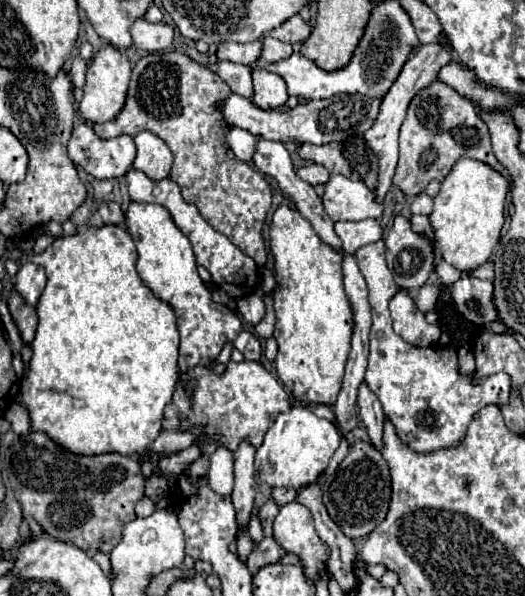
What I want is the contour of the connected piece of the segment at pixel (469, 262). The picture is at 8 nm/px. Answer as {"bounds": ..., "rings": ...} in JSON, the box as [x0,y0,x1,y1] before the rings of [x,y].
{"bounds":[429,158,509,272],"rings":[[[459,158],[455,162],[451,172],[441,182],[441,190],[435,196],[433,212],[429,214],[443,260],[453,264],[461,272],[469,272],[489,260],[503,228],[507,190],[509,180],[493,170],[489,164],[477,162],[473,158]]]}

